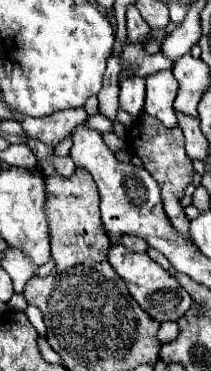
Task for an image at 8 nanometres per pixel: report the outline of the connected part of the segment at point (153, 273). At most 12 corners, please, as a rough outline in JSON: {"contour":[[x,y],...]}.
{"contour":[[121,244],[109,262],[157,322],[177,322],[193,304],[177,278],[145,252]]}

